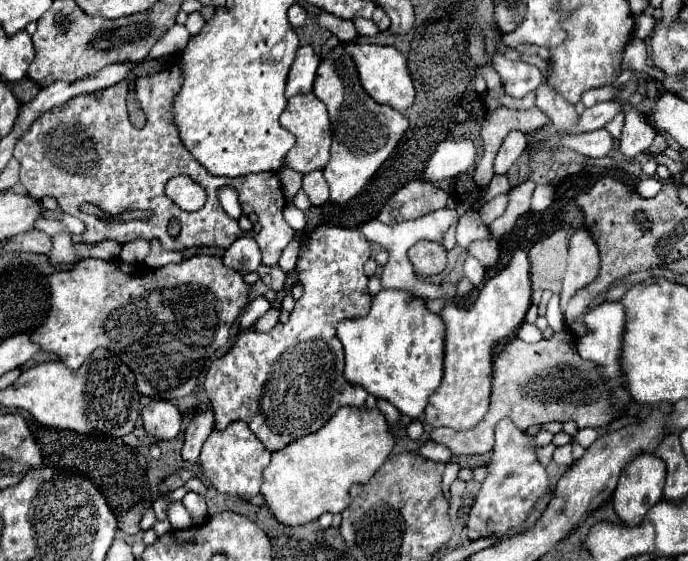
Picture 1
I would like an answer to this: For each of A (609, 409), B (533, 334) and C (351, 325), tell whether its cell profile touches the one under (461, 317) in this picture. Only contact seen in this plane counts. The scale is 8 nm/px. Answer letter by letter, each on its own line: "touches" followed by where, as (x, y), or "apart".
A: touches (484, 413)
B: touches (518, 328)
C: touches (442, 363)

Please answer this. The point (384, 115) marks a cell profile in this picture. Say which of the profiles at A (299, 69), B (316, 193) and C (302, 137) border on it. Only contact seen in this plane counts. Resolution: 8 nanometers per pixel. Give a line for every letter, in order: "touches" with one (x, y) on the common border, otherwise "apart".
A: touches (315, 76)
B: touches (327, 184)
C: touches (330, 126)

